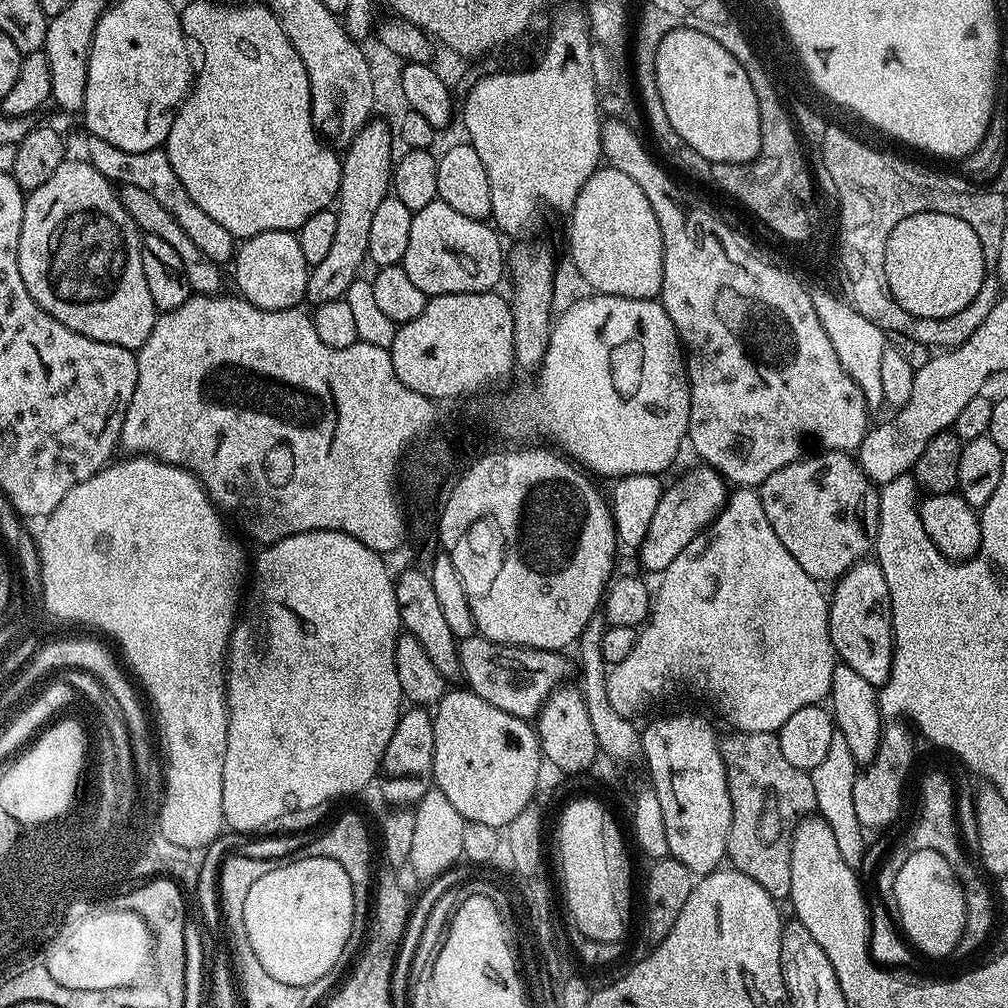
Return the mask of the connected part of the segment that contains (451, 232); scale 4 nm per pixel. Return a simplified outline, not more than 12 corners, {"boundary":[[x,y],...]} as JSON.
{"boundary":[[436,199],[402,267],[425,296],[491,292],[502,236]]}

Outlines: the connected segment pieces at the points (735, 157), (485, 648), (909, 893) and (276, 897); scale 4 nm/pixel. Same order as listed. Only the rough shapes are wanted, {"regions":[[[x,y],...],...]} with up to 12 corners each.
{"regions":[[[696,29],[656,42],[666,118],[714,163],[747,166],[762,102]],[[459,641],[460,676],[531,721],[568,676],[567,655]],[[943,851],[910,854],[894,883],[898,928],[924,956],[952,956],[964,886]],[[301,855],[258,878],[244,925],[270,978],[302,989],[343,958],[350,877]]]}

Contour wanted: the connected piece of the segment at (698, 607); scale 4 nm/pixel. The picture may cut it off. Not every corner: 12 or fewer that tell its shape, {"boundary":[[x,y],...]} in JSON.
{"boundary":[[756,488],[659,573],[606,694],[696,688],[737,732],[823,705],[821,581]]}

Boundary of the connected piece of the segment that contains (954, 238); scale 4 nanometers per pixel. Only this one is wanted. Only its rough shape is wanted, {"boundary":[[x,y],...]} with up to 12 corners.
{"boundary":[[951,214],[888,244],[892,297],[949,320],[985,291],[982,242]]}

